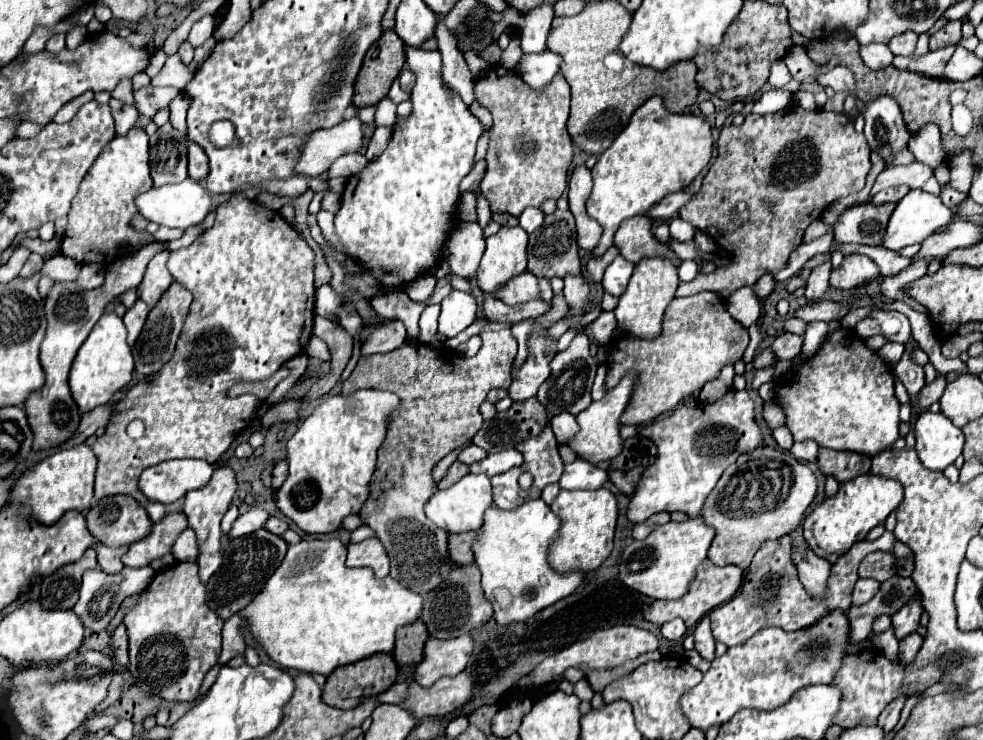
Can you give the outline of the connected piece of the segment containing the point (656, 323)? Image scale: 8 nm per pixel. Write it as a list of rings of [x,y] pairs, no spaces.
[[[653,256],[653,258],[643,258],[641,262],[637,262],[625,294],[621,294],[619,304],[613,310],[619,328],[639,338],[655,338],[657,334],[661,334],[663,312],[667,304],[673,300],[677,286],[679,286],[677,266],[669,258]]]

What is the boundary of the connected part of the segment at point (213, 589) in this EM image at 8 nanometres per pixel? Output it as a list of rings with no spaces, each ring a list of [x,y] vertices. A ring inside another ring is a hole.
[[[261,528],[253,534],[229,540],[229,544],[223,552],[221,568],[213,574],[213,578],[209,578],[205,582],[205,590],[209,594],[209,598],[207,598],[209,608],[223,620],[227,620],[233,614],[237,614],[239,610],[243,610],[253,600],[257,590],[261,590],[261,586],[265,584],[269,574],[273,574],[273,570],[281,564],[285,550],[287,550],[287,542],[281,536],[269,534],[269,530],[265,530],[265,528]]]

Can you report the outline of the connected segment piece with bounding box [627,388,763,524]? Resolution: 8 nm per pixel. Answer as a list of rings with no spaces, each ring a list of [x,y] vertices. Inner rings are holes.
[[[731,388],[717,402],[697,402],[695,406],[679,404],[667,418],[637,426],[637,432],[657,446],[657,460],[645,468],[637,482],[635,494],[627,504],[627,518],[639,524],[657,512],[675,510],[685,512],[689,518],[699,516],[709,490],[713,490],[723,470],[731,466],[739,454],[763,444],[753,410],[755,406],[747,390]]]

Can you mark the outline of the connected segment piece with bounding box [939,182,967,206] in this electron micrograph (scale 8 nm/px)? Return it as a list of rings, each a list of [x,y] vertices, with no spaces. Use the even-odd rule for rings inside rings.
[[[947,182],[947,184],[941,184],[941,196],[939,196],[939,198],[941,198],[941,200],[943,200],[943,204],[947,206],[951,200],[953,200],[953,204],[963,202],[963,200],[967,198],[967,194],[961,194],[959,190],[951,188],[951,186],[949,186],[949,182]]]

